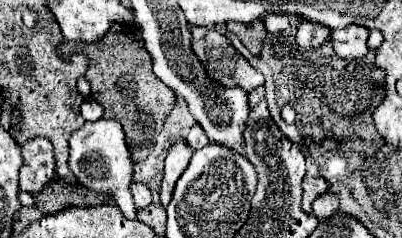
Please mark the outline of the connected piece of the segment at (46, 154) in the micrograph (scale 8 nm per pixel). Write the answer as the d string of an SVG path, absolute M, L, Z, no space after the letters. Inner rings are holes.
M35 137L21 145L23 167L19 171L19 189L39 193L55 177L53 145L45 137Z

